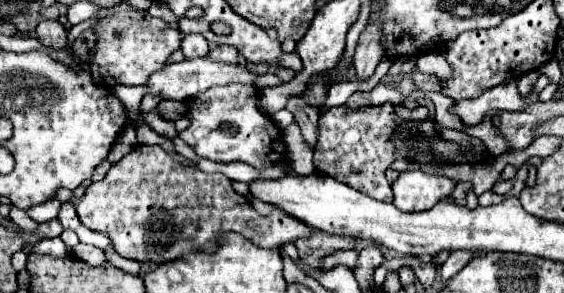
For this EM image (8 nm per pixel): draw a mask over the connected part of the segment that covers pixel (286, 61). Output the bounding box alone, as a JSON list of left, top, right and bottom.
[278,51,303,73]

